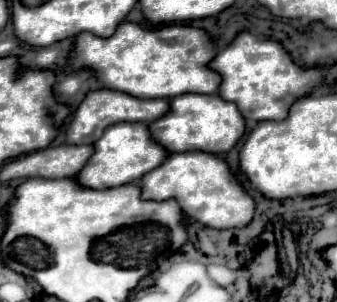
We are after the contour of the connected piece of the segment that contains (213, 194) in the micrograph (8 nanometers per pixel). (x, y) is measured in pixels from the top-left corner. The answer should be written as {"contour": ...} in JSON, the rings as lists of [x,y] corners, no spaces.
{"contour":[[[204,151],[168,153],[162,165],[140,177],[140,189],[142,199],[176,199],[188,219],[212,229],[246,227],[254,217],[254,199],[236,183],[226,161]]]}

